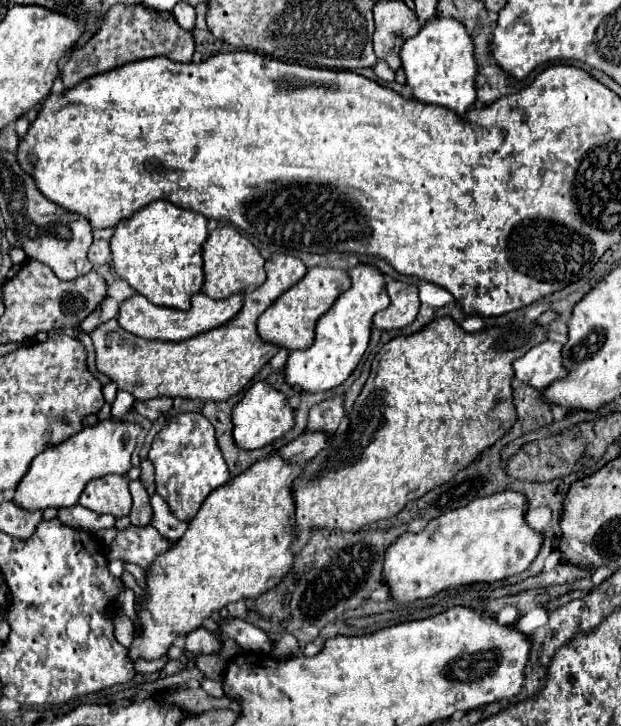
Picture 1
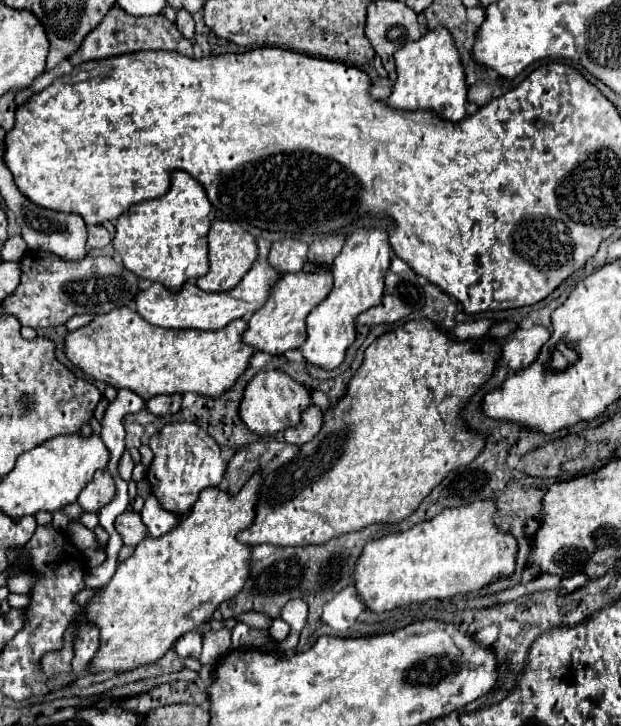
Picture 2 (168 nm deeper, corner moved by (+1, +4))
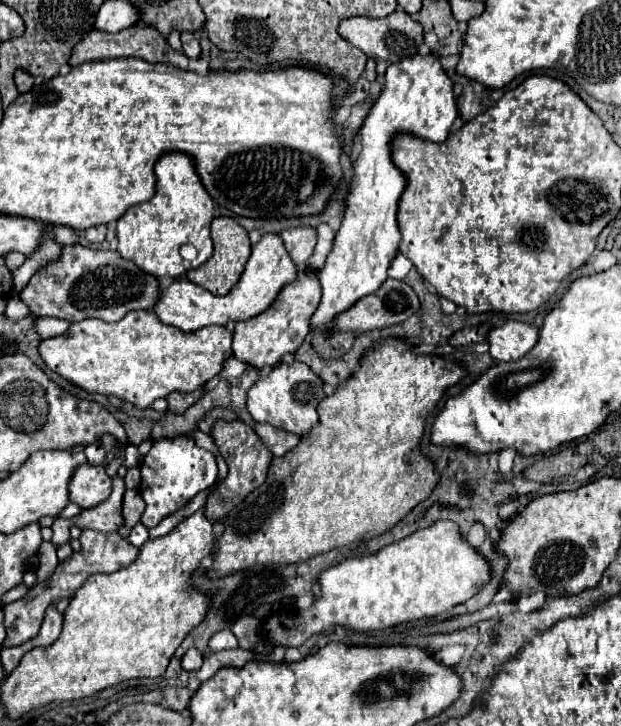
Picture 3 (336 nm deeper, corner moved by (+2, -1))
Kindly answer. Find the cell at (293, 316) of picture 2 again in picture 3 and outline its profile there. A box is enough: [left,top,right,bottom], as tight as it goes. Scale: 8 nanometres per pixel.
[233,265,321,369]

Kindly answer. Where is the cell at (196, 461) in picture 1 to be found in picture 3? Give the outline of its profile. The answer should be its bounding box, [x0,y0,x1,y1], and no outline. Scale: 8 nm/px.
[139,435,217,527]

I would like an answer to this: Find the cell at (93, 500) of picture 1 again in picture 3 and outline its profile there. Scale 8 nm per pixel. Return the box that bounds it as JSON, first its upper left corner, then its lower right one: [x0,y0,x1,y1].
[69,463,111,509]

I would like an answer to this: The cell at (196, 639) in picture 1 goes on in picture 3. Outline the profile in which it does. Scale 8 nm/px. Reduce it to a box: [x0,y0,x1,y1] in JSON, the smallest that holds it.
[181,649,203,671]

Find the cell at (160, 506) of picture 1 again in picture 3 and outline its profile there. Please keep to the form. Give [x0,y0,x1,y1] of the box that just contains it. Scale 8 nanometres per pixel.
[127,523,149,547]

